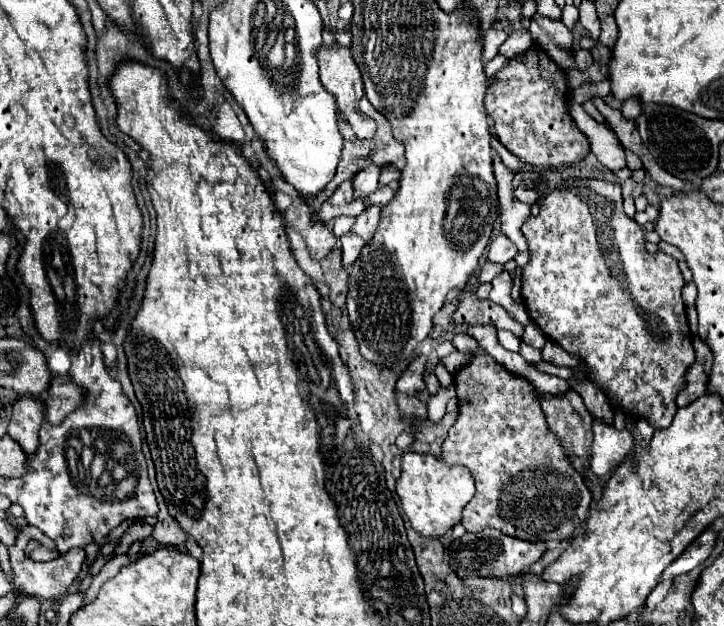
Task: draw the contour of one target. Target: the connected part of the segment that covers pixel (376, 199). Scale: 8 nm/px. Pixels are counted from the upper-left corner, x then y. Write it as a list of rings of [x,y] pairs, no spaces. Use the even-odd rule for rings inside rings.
[[[380,184],[378,190],[368,196],[368,202],[370,202],[370,204],[376,204],[376,206],[384,206],[386,202],[392,200],[392,196],[394,196],[394,192],[392,192],[388,186],[382,186],[382,184]]]

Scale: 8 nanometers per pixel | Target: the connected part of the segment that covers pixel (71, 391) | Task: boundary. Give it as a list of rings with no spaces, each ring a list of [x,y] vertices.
[[[54,376],[48,386],[46,418],[52,424],[60,424],[70,410],[78,408],[80,402],[82,402],[82,392],[78,392],[78,388],[74,388],[74,384],[70,384],[70,378],[68,376]]]

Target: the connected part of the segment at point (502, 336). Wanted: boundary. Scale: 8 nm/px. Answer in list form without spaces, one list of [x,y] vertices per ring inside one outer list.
[[[500,330],[500,332],[498,332],[498,340],[500,340],[500,344],[502,344],[506,350],[510,350],[510,352],[518,352],[520,338],[516,338],[510,330]]]

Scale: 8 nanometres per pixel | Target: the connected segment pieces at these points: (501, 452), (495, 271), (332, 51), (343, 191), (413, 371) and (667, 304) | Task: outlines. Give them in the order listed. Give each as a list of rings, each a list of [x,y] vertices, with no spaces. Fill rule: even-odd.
[[[478,348],[472,358],[468,360],[466,366],[462,366],[460,370],[456,370],[454,374],[454,386],[456,386],[456,394],[458,394],[458,420],[456,424],[448,430],[448,436],[442,444],[442,460],[446,464],[460,464],[464,468],[470,470],[474,482],[476,482],[476,494],[474,498],[466,504],[464,508],[464,516],[462,516],[462,526],[466,528],[466,532],[482,532],[486,528],[496,528],[508,536],[514,536],[514,538],[520,538],[520,540],[532,540],[532,542],[550,542],[550,540],[566,540],[570,538],[576,528],[586,520],[588,512],[590,512],[590,504],[592,504],[592,492],[590,488],[586,486],[584,478],[570,466],[568,460],[564,460],[562,456],[562,448],[558,444],[558,438],[548,430],[548,424],[546,424],[546,416],[540,408],[540,396],[534,394],[534,386],[528,382],[528,380],[522,380],[520,376],[508,372],[500,362],[496,362],[490,354],[486,354],[482,348]]]
[[[486,262],[482,266],[482,272],[480,272],[480,282],[492,282],[492,278],[496,278],[500,272],[504,272],[502,264],[490,264],[490,262]]]
[[[334,44],[330,48],[320,46],[320,50],[318,50],[318,64],[320,64],[320,80],[322,80],[324,88],[336,96],[338,110],[344,116],[344,120],[352,126],[352,130],[354,130],[354,134],[358,138],[370,140],[376,134],[376,122],[372,118],[368,118],[364,112],[360,112],[360,108],[358,108],[358,102],[364,96],[364,82],[362,82],[362,74],[358,70],[350,50],[340,46],[340,44]]]
[[[346,180],[338,186],[338,190],[320,206],[320,210],[314,214],[314,220],[322,220],[330,224],[336,216],[358,216],[364,210],[364,198],[354,198],[354,188],[350,184],[352,180]]]
[[[420,356],[402,372],[402,376],[396,382],[396,392],[402,392],[406,396],[416,398],[422,390],[426,390],[426,384],[424,384],[424,362],[426,362],[426,358]]]
[[[568,178],[564,180],[552,194],[548,194],[542,200],[540,212],[538,216],[530,216],[524,224],[522,224],[522,234],[528,242],[528,250],[530,250],[530,260],[528,264],[522,268],[522,298],[524,298],[524,306],[532,318],[532,322],[544,332],[548,334],[548,338],[552,338],[554,342],[558,342],[568,354],[578,356],[580,364],[584,364],[590,372],[590,382],[594,382],[610,400],[610,404],[620,410],[622,414],[626,414],[628,418],[634,420],[646,420],[652,428],[660,430],[660,428],[668,428],[674,420],[674,414],[678,410],[676,406],[676,396],[686,388],[686,374],[690,370],[690,366],[696,362],[696,354],[692,348],[692,336],[690,336],[690,328],[688,328],[688,320],[686,320],[686,304],[680,298],[682,292],[682,272],[678,268],[676,258],[664,254],[664,252],[656,252],[656,254],[648,254],[644,248],[644,228],[652,228],[648,226],[640,226],[636,224],[634,218],[628,218],[622,210],[622,192],[620,192],[620,184],[612,184],[612,182],[602,182],[602,180],[582,180],[582,178]]]

